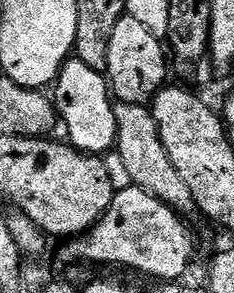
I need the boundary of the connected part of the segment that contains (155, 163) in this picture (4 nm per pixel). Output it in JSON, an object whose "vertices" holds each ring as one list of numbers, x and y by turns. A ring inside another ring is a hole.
{"vertices":[[114,102,113,112,117,126,115,152,123,159,132,186,151,193,180,214,187,215,187,212,192,212,196,208,193,194,179,177,178,170,171,164,171,159,163,148,152,110,143,103]]}

